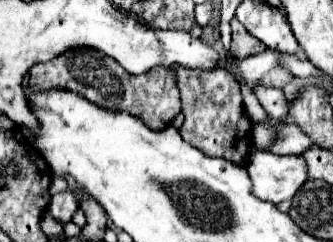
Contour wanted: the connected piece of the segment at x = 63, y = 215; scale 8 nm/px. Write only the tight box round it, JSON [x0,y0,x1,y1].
[48,192,78,224]

